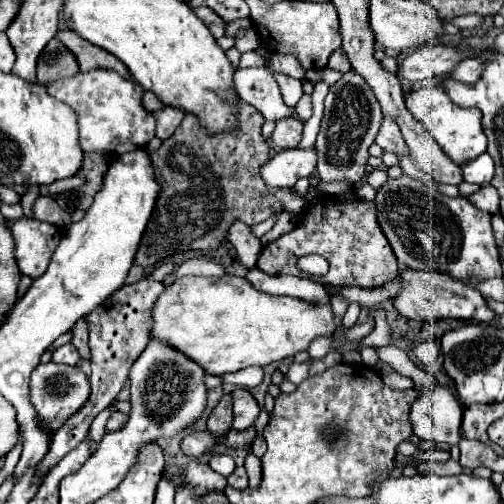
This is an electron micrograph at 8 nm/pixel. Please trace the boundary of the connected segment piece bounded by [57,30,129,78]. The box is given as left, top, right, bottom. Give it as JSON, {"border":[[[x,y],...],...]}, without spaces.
{"border":[[[59,30],[57,38],[61,42],[65,42],[65,46],[79,58],[81,72],[105,68],[105,70],[113,70],[113,72],[121,74],[123,78],[129,78],[129,70],[127,70],[127,66],[119,58],[115,58],[113,54],[101,50],[99,46],[93,46],[91,42],[79,38],[75,32],[71,32],[71,30]]]}

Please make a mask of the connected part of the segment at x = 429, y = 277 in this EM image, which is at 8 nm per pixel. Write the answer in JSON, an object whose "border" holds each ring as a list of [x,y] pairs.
{"border":[[[399,270],[401,288],[393,298],[393,306],[399,314],[417,320],[439,320],[439,318],[457,318],[457,320],[477,320],[477,322],[491,322],[495,314],[487,308],[485,298],[477,292],[471,284],[463,284],[453,280],[441,272],[421,272],[421,270]]]}

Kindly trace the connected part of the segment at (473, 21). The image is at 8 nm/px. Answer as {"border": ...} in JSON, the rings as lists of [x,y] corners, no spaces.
{"border":[[[468,14],[461,17],[456,17],[450,22],[457,25],[461,29],[474,28],[482,23],[484,17],[479,14]]]}

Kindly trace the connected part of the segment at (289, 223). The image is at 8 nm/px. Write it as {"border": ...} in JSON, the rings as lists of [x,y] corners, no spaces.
{"border":[[[277,212],[277,222],[275,222],[275,226],[261,238],[261,242],[265,244],[265,242],[271,242],[271,240],[287,234],[287,232],[295,226],[295,224],[293,224],[293,218],[295,218],[295,214],[291,214],[291,212]]]}

